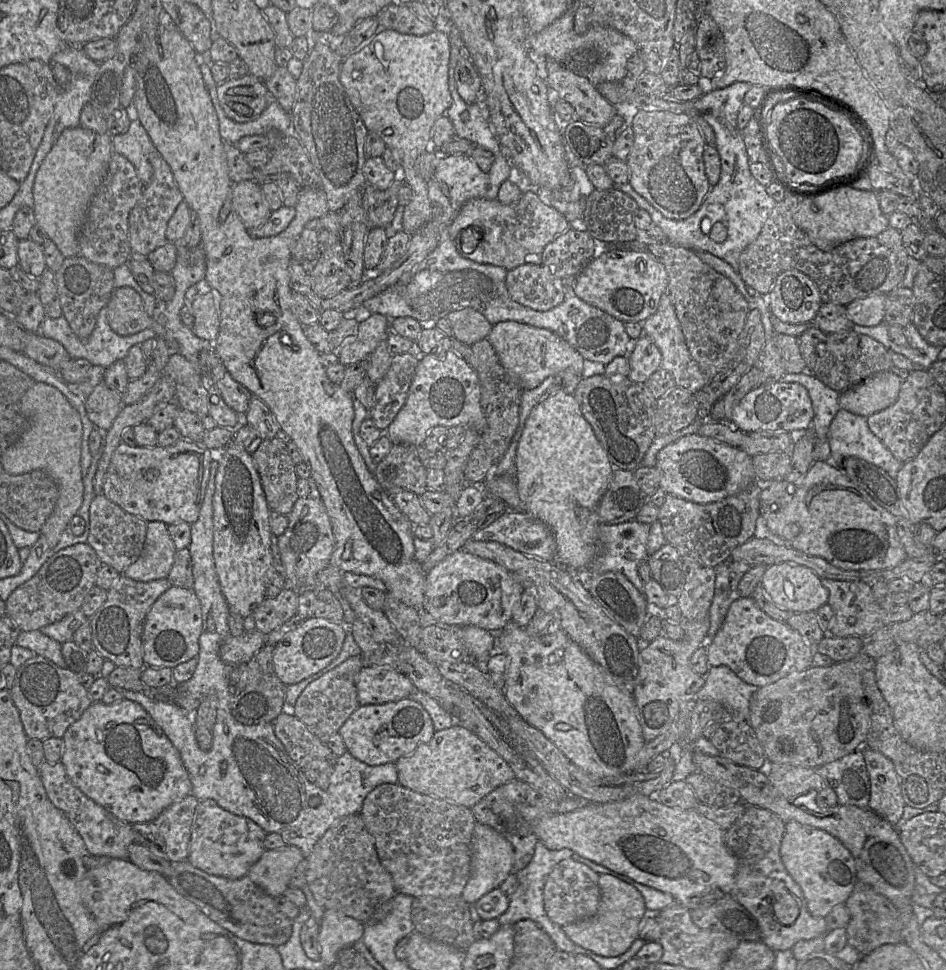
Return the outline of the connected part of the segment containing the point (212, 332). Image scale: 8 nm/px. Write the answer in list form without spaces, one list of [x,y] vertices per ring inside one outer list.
[[[206,282],[192,302],[194,323],[192,331],[205,340],[214,342],[220,325],[219,297]]]

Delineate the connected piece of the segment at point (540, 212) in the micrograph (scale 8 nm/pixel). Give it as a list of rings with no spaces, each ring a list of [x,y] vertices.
[[[524,192],[511,204],[503,204],[497,199],[482,198],[464,203],[447,226],[450,238],[459,252],[459,233],[470,226],[480,228],[481,239],[473,251],[461,255],[478,263],[504,267],[508,271],[524,263],[540,263],[540,255],[545,246],[567,231],[570,222],[558,210],[545,203],[538,194]]]

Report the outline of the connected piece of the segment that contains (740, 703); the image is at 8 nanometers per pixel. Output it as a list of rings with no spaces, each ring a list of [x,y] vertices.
[[[709,666],[703,686],[695,695],[695,700],[713,700],[721,703],[733,718],[744,718],[749,722],[749,706],[752,694],[757,686],[739,678],[728,666]]]

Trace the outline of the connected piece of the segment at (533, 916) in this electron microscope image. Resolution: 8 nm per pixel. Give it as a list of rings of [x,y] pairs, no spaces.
[[[540,840],[535,844],[535,850],[531,861],[516,873],[518,887],[509,897],[508,909],[498,917],[500,925],[515,925],[523,919],[530,919],[538,923],[552,939],[557,950],[571,953],[576,944],[573,943],[563,931],[563,928],[554,923],[547,915],[544,908],[543,891],[546,880],[553,868],[562,860],[572,857],[574,852],[569,848],[559,850],[548,849]]]

